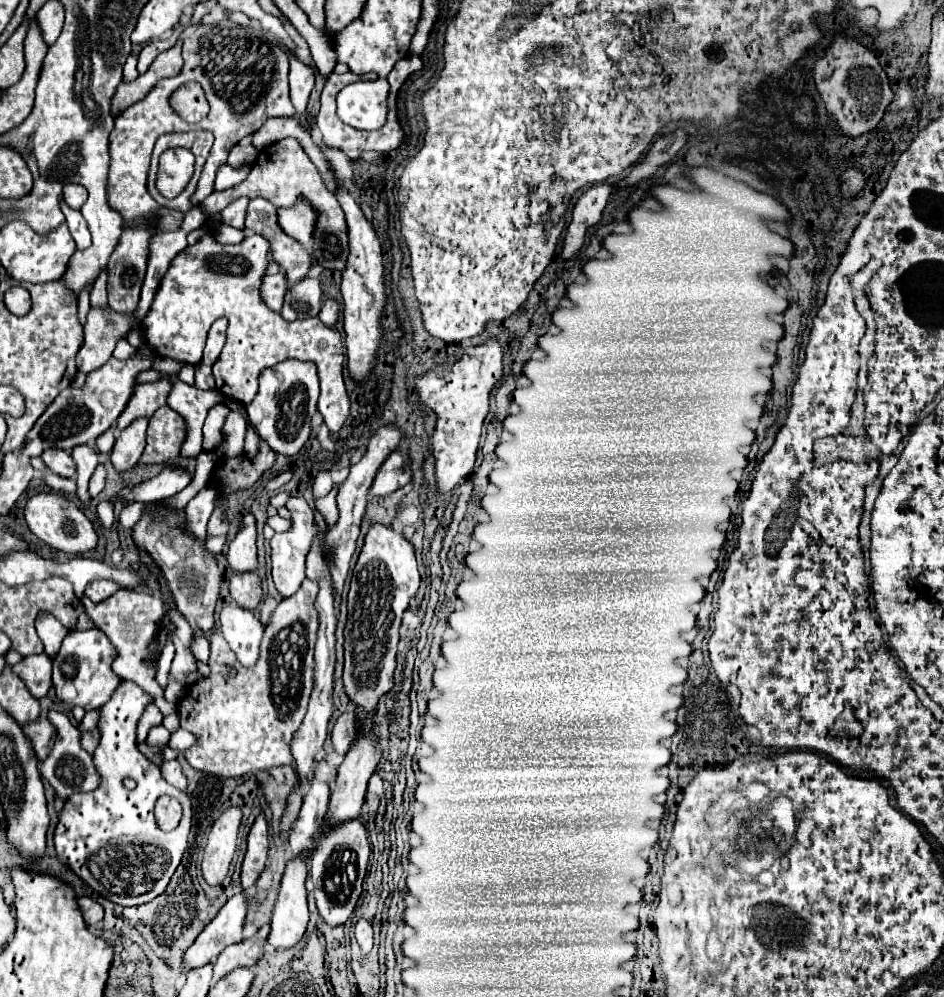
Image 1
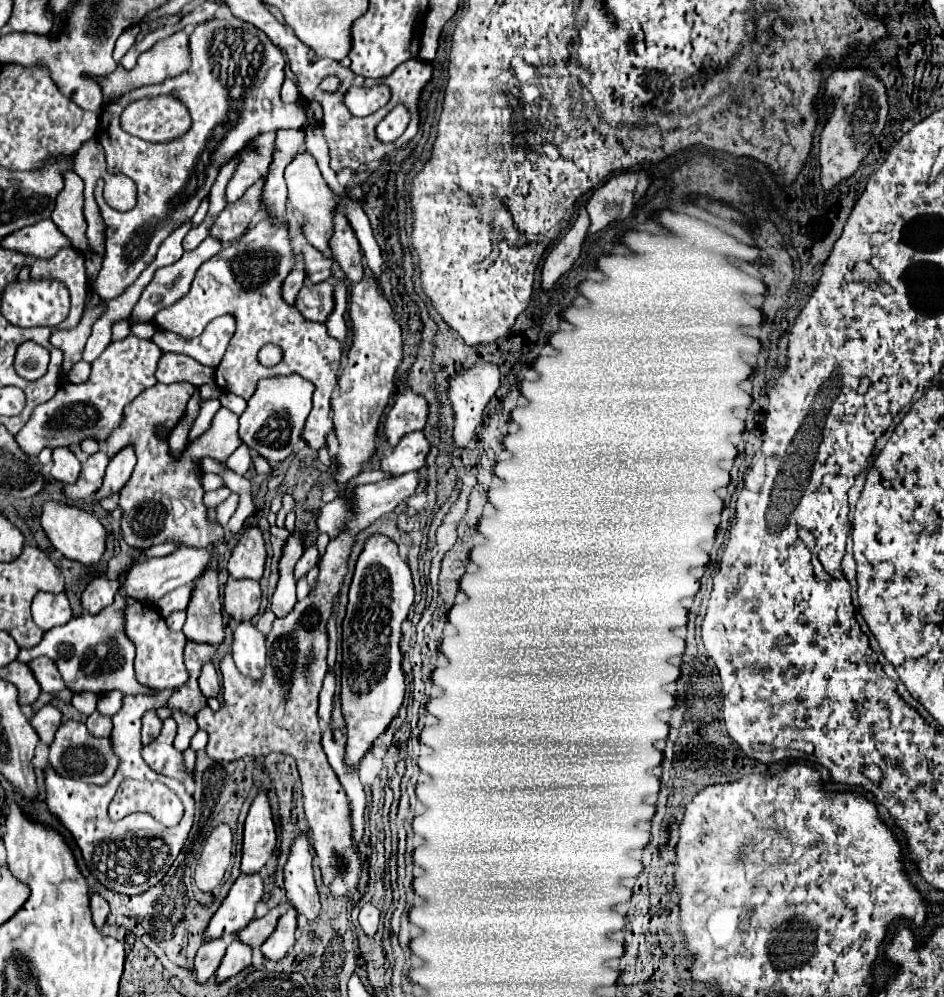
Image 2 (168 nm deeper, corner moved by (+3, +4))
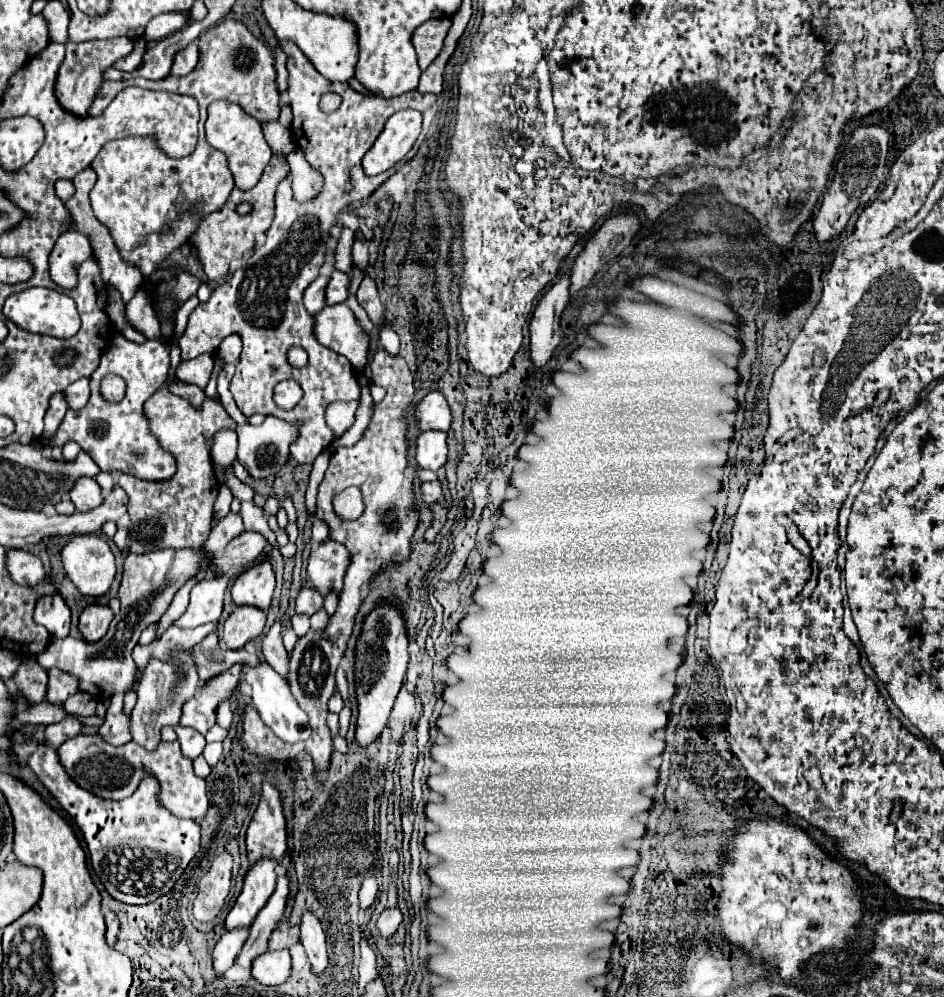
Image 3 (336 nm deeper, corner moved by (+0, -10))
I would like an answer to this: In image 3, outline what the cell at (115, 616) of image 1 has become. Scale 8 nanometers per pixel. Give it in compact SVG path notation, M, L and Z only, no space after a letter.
M209 622L200 625L195 629L182 629L176 626L170 626L158 640L154 640L148 646L138 644L132 652L132 658L138 666L140 672L148 666L148 660L158 658L158 660L170 660L172 654L184 652L188 648L200 643L210 632L215 630L217 623Z

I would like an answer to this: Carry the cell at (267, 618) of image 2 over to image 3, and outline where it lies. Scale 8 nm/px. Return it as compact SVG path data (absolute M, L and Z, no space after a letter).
M274 622L272 628L268 630L266 638L262 640L262 654L264 660L274 666L274 670L284 678L288 674L288 660L286 660L286 648L282 644L280 636L280 622Z

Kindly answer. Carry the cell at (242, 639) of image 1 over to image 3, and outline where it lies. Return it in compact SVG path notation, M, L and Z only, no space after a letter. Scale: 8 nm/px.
M260 660L256 666L252 666L250 670L246 670L244 680L252 686L252 704L256 708L256 712L260 714L262 722L284 742L300 742L306 740L310 736L310 724L308 724L308 716L306 712L298 706L298 702L292 698L286 680L276 674L276 670L266 664L264 660Z

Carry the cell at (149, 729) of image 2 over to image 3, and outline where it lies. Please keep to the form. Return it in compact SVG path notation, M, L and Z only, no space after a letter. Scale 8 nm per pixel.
M190 652L176 654L174 660L170 662L160 662L160 660L150 660L146 666L140 686L138 686L138 702L130 714L130 732L132 740L140 744L146 750L156 750L160 744L160 728L162 726L176 726L180 720L180 708L184 704L184 698L188 700L190 696L196 694L198 688L198 674L192 664Z

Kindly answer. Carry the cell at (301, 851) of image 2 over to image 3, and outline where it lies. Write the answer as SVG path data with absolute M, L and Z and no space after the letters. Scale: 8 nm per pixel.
M310 910L302 912L302 920L300 920L300 942L310 958L312 964L312 972L320 974L326 964L328 964L328 956L326 956L326 936L322 930L322 922L318 920L318 916Z

